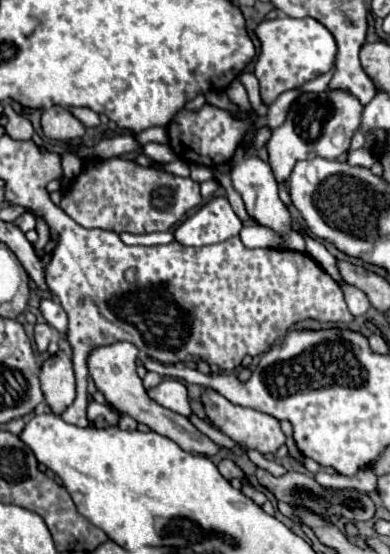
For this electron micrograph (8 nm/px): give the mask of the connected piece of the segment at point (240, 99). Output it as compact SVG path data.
M234 80L232 86L228 88L228 96L234 104L240 106L240 110L250 110L250 102L248 102L248 96L246 96L246 90L242 86L240 80Z

